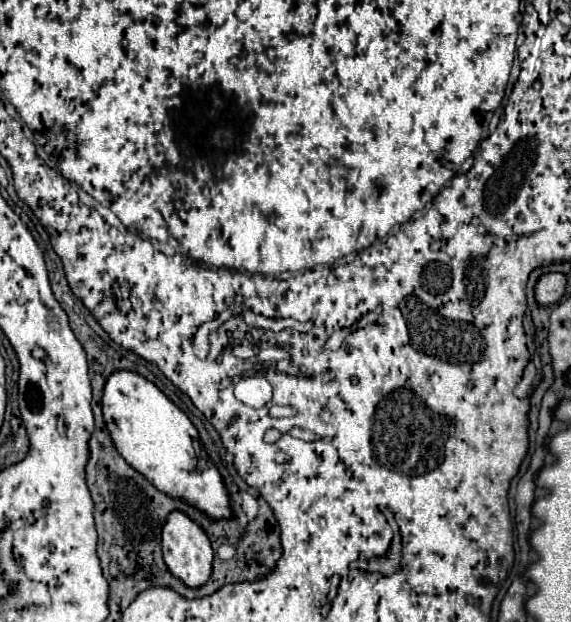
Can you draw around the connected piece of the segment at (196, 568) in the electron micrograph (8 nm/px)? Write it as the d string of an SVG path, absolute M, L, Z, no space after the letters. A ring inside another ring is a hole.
M171 511L167 515L167 521L165 521L163 533L161 533L161 549L163 549L163 559L169 567L169 571L175 577L179 577L185 585L201 587L203 583L207 583L207 579L211 575L213 549L211 549L207 533L193 519L189 519L183 511Z

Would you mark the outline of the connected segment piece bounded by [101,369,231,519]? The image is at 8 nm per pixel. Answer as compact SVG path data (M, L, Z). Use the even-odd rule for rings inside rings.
M129 369L111 373L103 387L101 407L115 449L123 455L123 459L127 459L127 463L131 463L131 467L135 467L135 471L139 471L159 491L175 499L185 499L213 519L231 517L229 493L219 471L205 451L195 451L195 445L199 447L199 433L195 425L151 381ZM201 459L207 467L201 473L195 473L193 469Z

